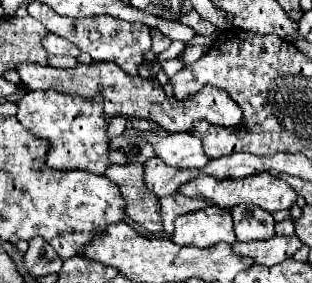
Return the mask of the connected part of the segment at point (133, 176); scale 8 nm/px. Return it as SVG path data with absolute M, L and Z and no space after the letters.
M130 163L124 167L112 165L106 171L124 197L124 215L134 225L146 233L160 233L162 231L162 217L160 217L160 203L158 197L152 195L146 185L142 183L142 165Z

